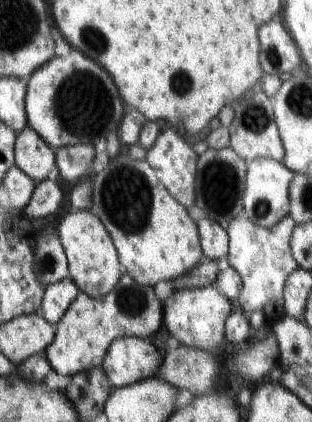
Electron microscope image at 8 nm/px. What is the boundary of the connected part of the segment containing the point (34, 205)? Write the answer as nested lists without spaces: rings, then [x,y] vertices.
[[[46,178],[36,186],[31,203],[24,209],[24,214],[34,219],[57,215],[63,198],[62,188],[54,180]]]

